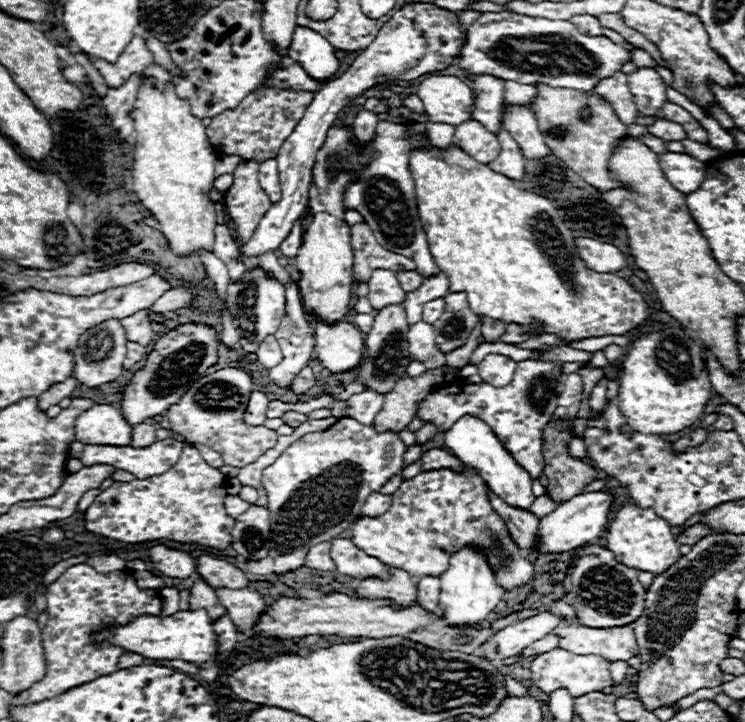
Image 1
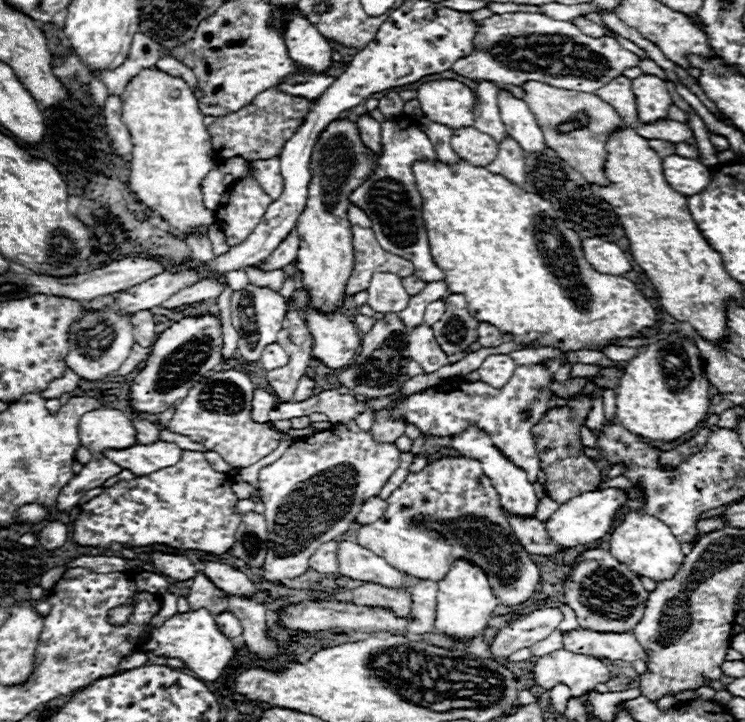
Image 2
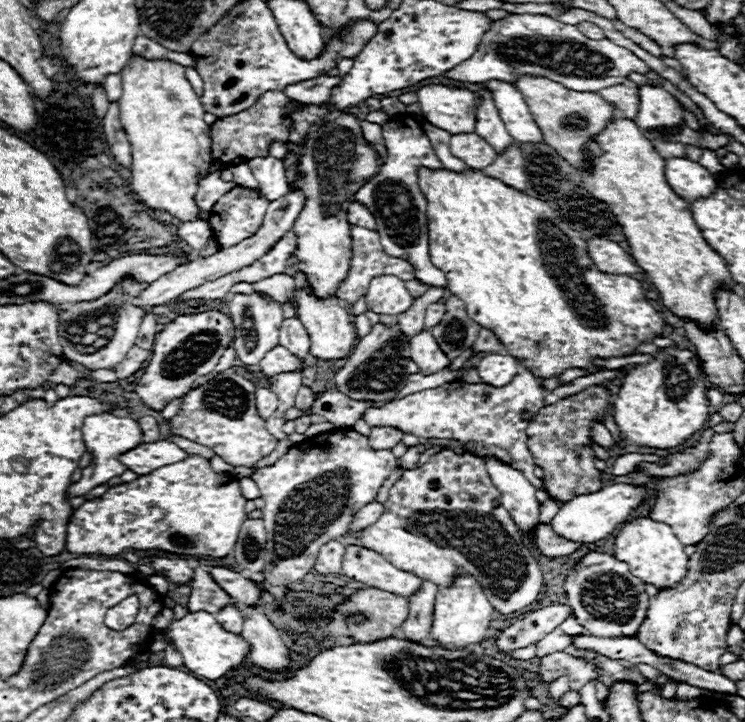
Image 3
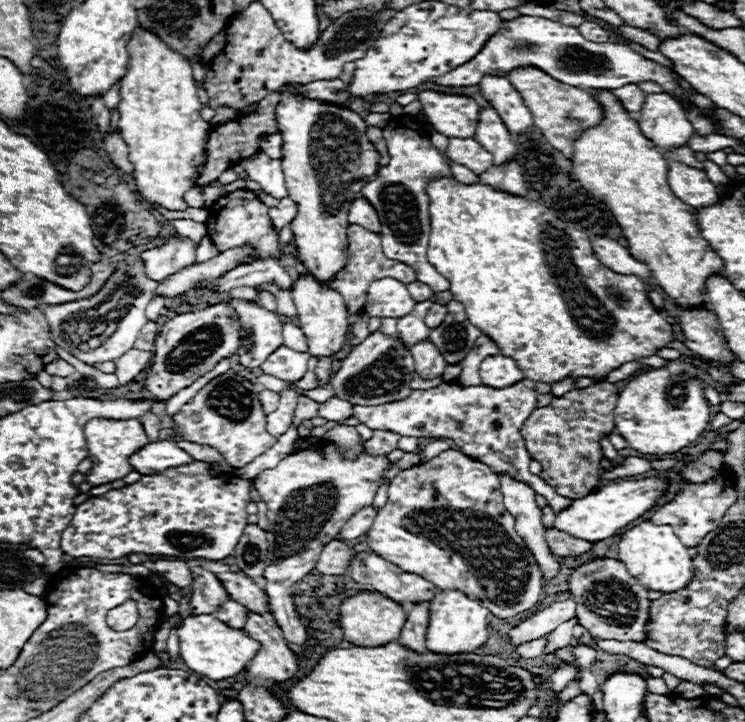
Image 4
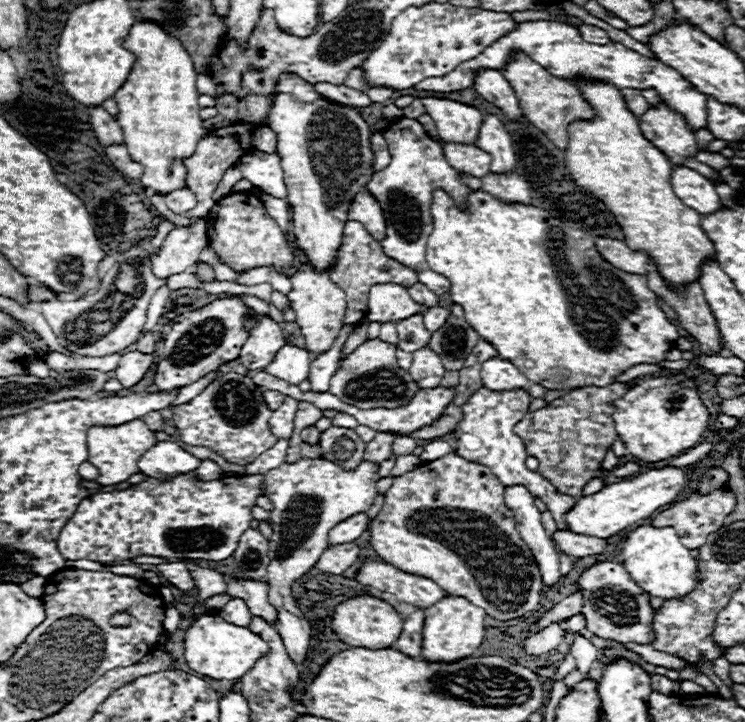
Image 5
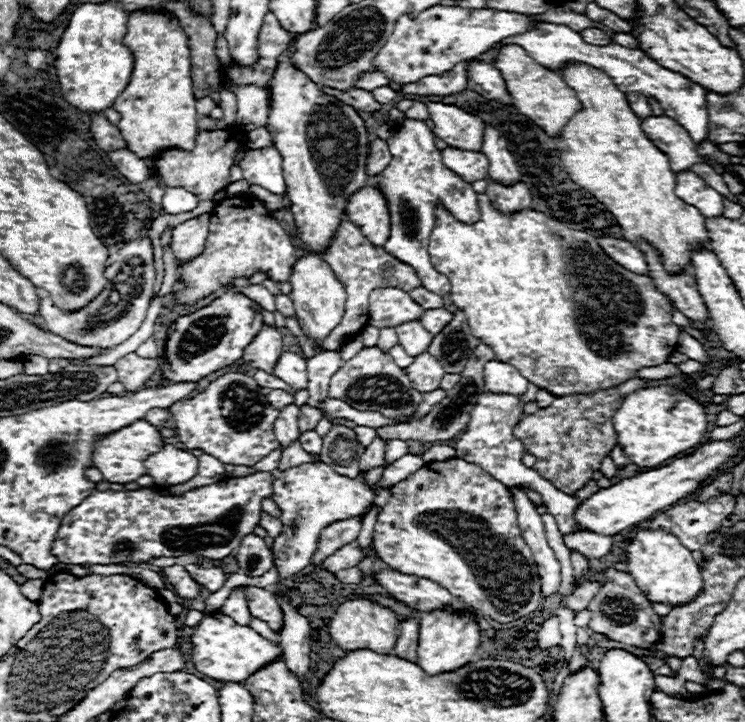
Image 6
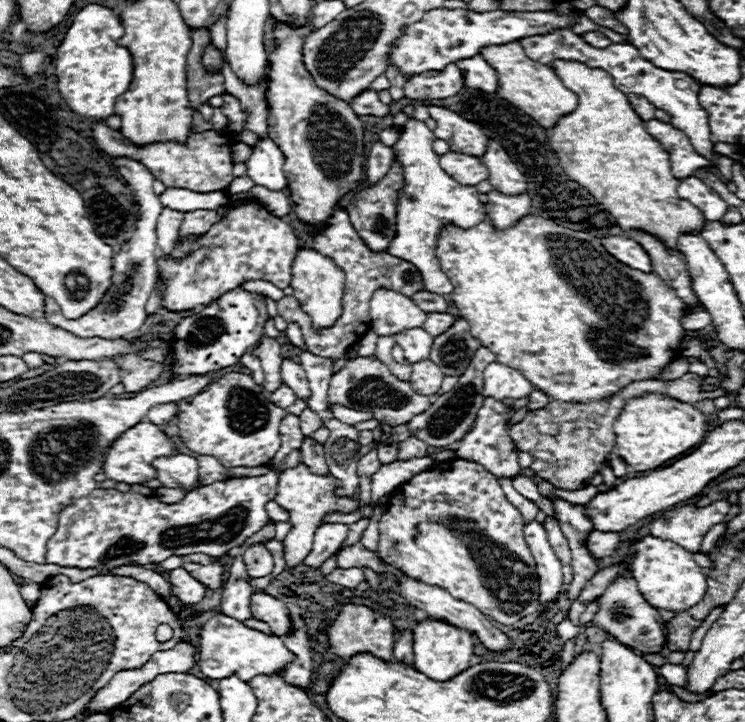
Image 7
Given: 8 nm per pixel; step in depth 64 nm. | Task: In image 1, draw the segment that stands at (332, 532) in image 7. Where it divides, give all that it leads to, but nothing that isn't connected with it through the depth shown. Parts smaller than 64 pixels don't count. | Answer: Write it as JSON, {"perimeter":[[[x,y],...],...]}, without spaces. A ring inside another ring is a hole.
{"perimeter":[[[370,494],[370,498],[366,498],[366,504],[362,508],[362,516],[370,516],[376,518],[380,514],[384,514],[390,508],[392,496],[384,496],[384,494]]]}

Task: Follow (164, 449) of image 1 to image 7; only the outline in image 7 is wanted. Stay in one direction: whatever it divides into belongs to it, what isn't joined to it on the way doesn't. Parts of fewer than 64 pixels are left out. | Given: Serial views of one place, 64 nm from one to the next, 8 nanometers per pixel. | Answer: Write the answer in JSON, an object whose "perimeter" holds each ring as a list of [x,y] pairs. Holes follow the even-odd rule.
{"perimeter":[[[174,454],[170,458],[158,458],[154,462],[158,470],[158,480],[166,488],[184,488],[192,492],[200,488],[200,474],[198,474],[198,460],[186,454]]]}

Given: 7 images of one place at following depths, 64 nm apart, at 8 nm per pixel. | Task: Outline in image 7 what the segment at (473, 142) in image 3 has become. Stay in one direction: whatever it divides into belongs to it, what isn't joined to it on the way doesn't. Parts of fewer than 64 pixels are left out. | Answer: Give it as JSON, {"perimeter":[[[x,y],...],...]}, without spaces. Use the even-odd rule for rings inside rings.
{"perimeter":[[[446,152],[444,156],[440,156],[440,166],[446,170],[446,174],[466,186],[476,186],[482,180],[488,180],[488,170],[484,162],[474,156]]]}

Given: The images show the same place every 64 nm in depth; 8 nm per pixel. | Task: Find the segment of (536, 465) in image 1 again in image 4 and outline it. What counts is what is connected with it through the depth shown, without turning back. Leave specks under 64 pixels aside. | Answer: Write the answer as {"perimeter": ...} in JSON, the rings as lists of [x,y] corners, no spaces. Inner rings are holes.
{"perimeter":[[[522,380],[518,386],[494,390],[486,386],[462,388],[458,384],[440,384],[428,390],[414,390],[410,398],[386,406],[354,406],[352,414],[372,430],[390,430],[400,436],[416,438],[452,438],[462,454],[490,466],[496,474],[506,472],[508,476],[526,482],[536,494],[544,496],[554,514],[560,514],[572,504],[572,500],[556,494],[556,490],[546,484],[540,476],[528,470],[530,454],[526,450],[524,438],[520,436],[522,422],[536,408],[536,392],[528,388]]]}

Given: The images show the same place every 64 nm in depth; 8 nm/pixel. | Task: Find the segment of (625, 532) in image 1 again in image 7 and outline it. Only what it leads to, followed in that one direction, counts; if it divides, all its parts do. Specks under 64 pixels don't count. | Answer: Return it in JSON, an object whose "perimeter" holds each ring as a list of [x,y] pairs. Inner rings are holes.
{"perimeter":[[[644,536],[634,546],[636,546],[636,552],[632,558],[632,576],[648,604],[652,604],[654,608],[682,612],[696,606],[704,598],[706,574],[694,562],[692,552],[684,550],[682,546],[670,540],[660,540],[654,536]]]}

